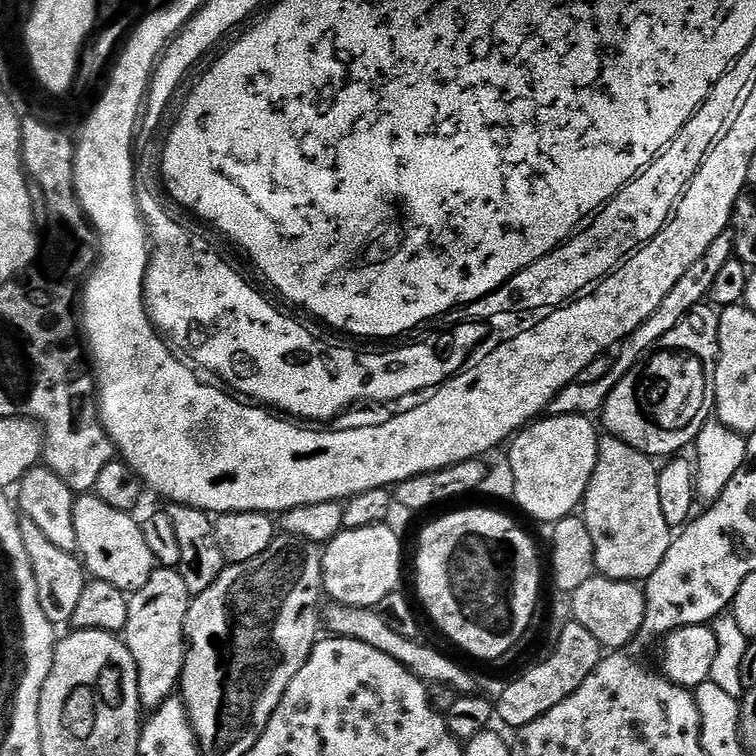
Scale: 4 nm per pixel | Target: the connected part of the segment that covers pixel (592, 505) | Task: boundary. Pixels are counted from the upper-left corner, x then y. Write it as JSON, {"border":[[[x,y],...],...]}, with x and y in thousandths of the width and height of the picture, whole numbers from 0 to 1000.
{"border":[[[808,574],[792,578],[788,589],[788,615],[786,627],[775,643],[770,681],[780,701],[780,712],[786,712],[786,738],[788,757],[808,767],[840,767],[856,770],[860,759],[876,749],[876,738],[881,738],[881,728],[886,728],[892,713],[892,700],[881,690],[881,680],[876,675],[876,659],[870,659],[870,614],[864,604],[845,598],[828,585]]]}

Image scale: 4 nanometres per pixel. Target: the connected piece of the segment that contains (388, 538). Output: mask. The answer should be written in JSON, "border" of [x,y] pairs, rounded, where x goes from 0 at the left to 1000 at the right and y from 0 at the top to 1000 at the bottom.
{"border":[[[517,692],[481,696],[478,700],[456,698],[444,710],[427,721],[426,725],[426,765],[429,766],[429,783],[446,800],[456,804],[496,806],[511,786],[525,782],[529,774],[529,709],[517,698]]]}

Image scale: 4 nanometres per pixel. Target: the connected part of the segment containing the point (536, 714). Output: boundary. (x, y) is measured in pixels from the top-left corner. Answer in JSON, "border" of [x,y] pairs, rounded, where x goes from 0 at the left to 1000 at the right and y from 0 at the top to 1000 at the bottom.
{"border":[[[751,823],[751,827],[741,836],[741,853],[721,870],[716,878],[698,884],[684,899],[677,899],[661,915],[661,922],[655,922],[653,942],[669,962],[676,966],[687,966],[706,955],[706,950],[717,950],[722,939],[733,939],[738,929],[754,923],[796,872],[796,858],[791,844],[775,833],[775,828],[761,823]]]}

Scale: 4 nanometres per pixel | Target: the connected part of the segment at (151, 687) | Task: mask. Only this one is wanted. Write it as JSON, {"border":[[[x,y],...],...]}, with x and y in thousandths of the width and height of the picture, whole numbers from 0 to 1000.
{"border":[[[208,750],[198,759],[193,775],[173,784],[169,816],[161,843],[185,886],[185,921],[189,935],[204,939],[234,914],[243,885],[246,843],[243,824],[249,816],[251,787],[241,759],[231,750]]]}

